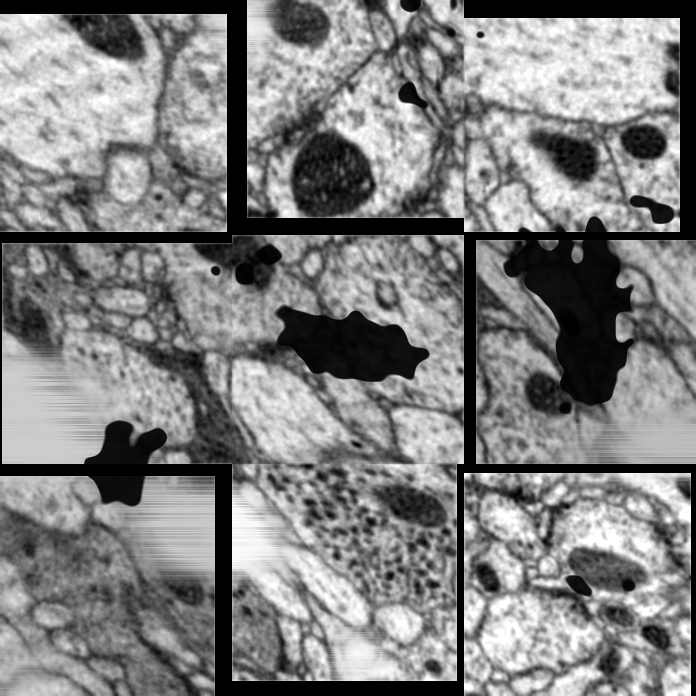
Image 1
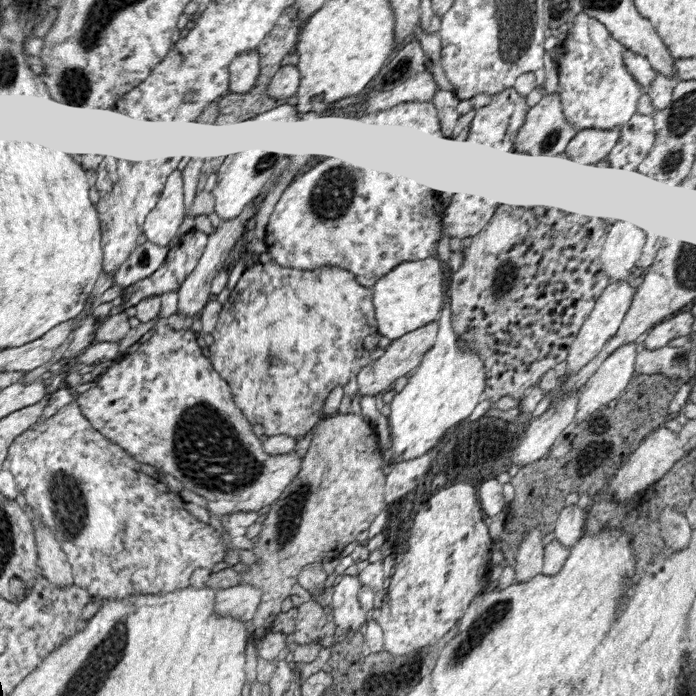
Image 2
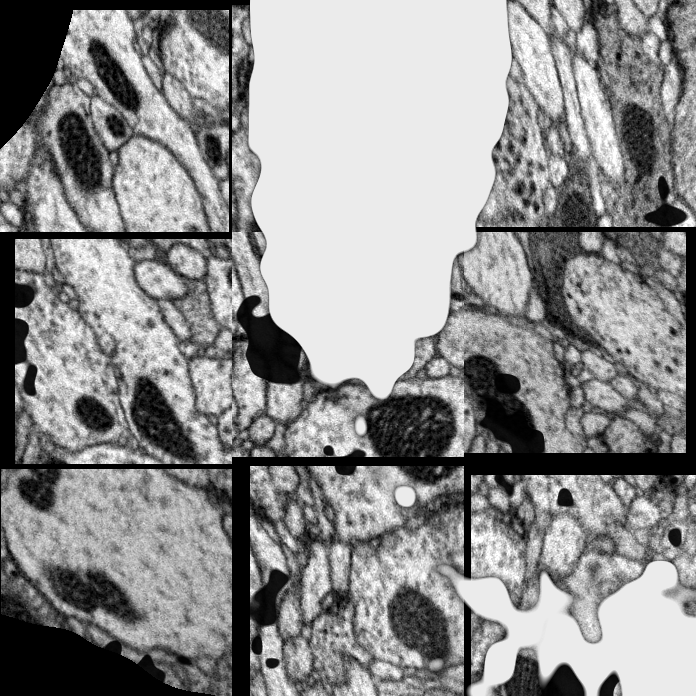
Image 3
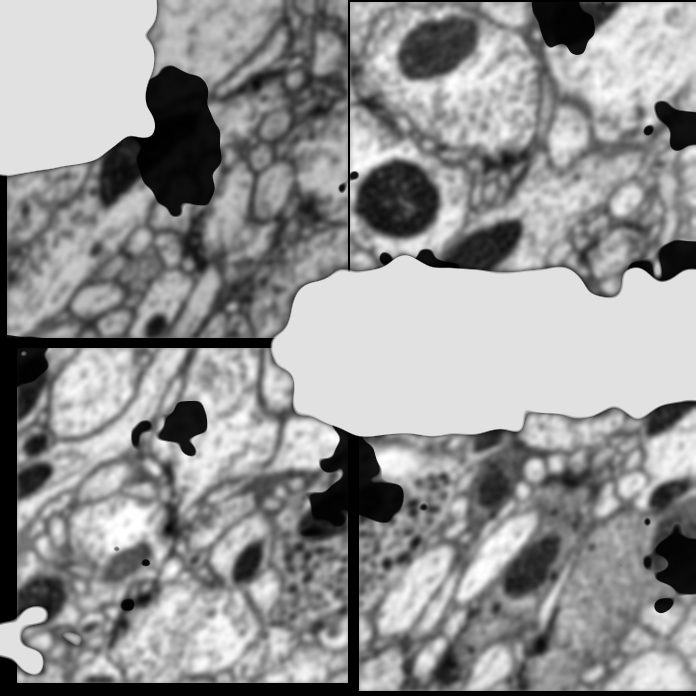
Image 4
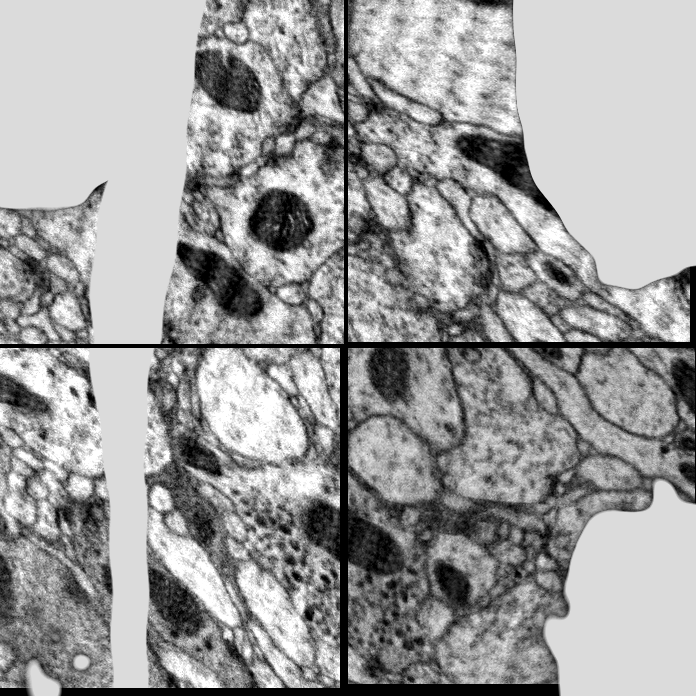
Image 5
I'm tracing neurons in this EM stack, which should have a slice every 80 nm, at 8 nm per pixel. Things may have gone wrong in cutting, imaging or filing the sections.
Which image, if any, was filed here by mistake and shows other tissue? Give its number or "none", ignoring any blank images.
none

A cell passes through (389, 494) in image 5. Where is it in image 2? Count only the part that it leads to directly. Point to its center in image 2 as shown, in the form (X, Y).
(409, 298)

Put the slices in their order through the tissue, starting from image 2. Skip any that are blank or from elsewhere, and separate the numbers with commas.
2, 1, 3, 4, 5

